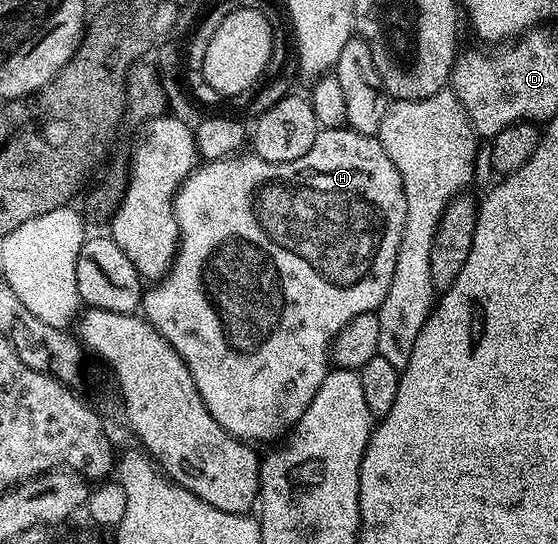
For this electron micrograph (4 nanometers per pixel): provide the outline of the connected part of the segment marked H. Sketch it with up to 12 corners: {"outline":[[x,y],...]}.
{"outline":[[379,138],[201,162],[142,315],[210,417],[295,427],[390,289]]}

